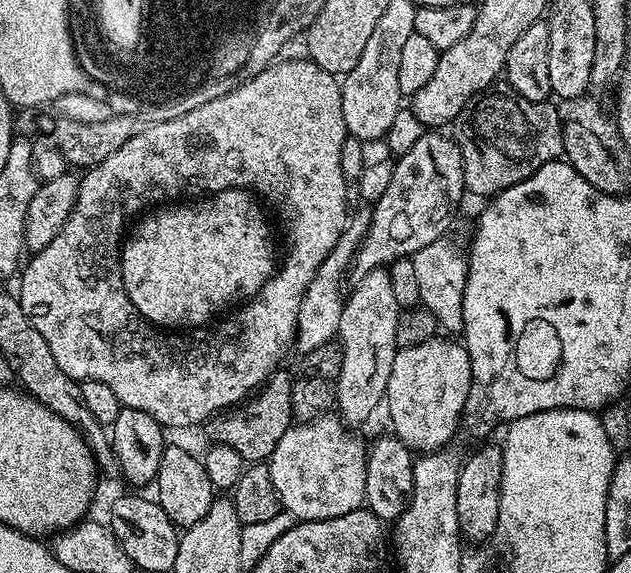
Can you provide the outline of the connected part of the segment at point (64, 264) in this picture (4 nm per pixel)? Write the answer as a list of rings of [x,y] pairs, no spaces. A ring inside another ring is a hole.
[[[308,57],[284,59],[274,61],[271,66],[260,71],[258,75],[249,75],[246,83],[238,82],[231,93],[227,93],[223,97],[215,97],[215,101],[207,101],[207,105],[199,105],[199,109],[191,109],[187,113],[183,113],[183,117],[175,117],[171,121],[162,123],[150,122],[149,127],[142,126],[137,134],[131,137],[131,141],[127,141],[122,147],[115,149],[115,153],[111,153],[111,157],[107,157],[107,161],[99,161],[99,165],[88,168],[84,172],[85,177],[83,175],[78,182],[77,200],[63,229],[55,237],[55,241],[51,241],[51,245],[47,245],[47,249],[36,252],[30,258],[33,260],[29,264],[27,262],[24,264],[19,275],[19,280],[21,279],[19,298],[23,313],[29,319],[29,324],[35,329],[39,329],[43,341],[47,341],[47,349],[51,349],[51,357],[55,357],[59,369],[63,369],[63,373],[67,373],[67,377],[78,381],[82,379],[103,381],[103,385],[107,385],[114,391],[115,397],[119,397],[122,407],[143,409],[143,413],[151,413],[151,417],[155,417],[155,421],[159,421],[166,429],[197,427],[201,422],[202,426],[218,413],[248,400],[264,384],[265,380],[282,366],[281,358],[288,353],[289,347],[291,351],[297,338],[299,307],[307,293],[307,285],[311,285],[323,257],[327,257],[327,253],[331,253],[331,249],[335,249],[335,241],[339,241],[346,223],[351,218],[351,210],[349,211],[350,184],[343,177],[343,169],[339,165],[339,153],[343,153],[343,141],[347,137],[343,117],[343,97],[341,96],[342,84],[339,82],[338,76],[319,69],[319,65],[315,65]],[[232,187],[248,189],[254,196],[264,200],[266,204],[268,204],[267,202],[273,203],[274,213],[289,226],[289,252],[285,255],[285,264],[282,267],[280,264],[276,268],[273,278],[269,279],[248,302],[238,306],[241,308],[230,319],[222,318],[212,325],[202,325],[188,333],[170,333],[168,330],[154,327],[135,309],[135,305],[131,305],[131,297],[127,297],[127,289],[123,285],[121,248],[127,235],[127,228],[130,226],[129,219],[136,220],[142,213],[148,212],[158,205],[168,204],[170,201],[185,201],[190,197],[216,195],[218,191],[226,191]]]

